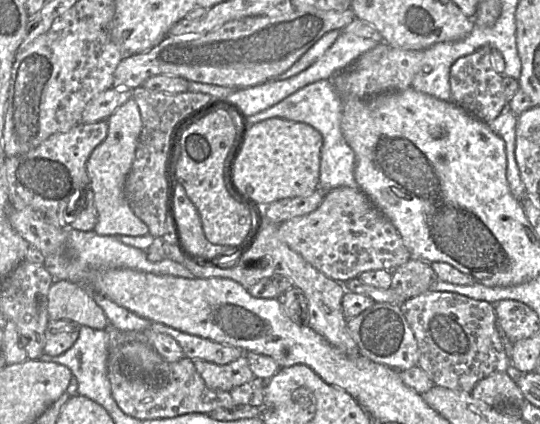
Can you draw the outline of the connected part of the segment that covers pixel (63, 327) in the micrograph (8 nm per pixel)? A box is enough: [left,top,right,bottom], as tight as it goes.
[44,320,81,356]

